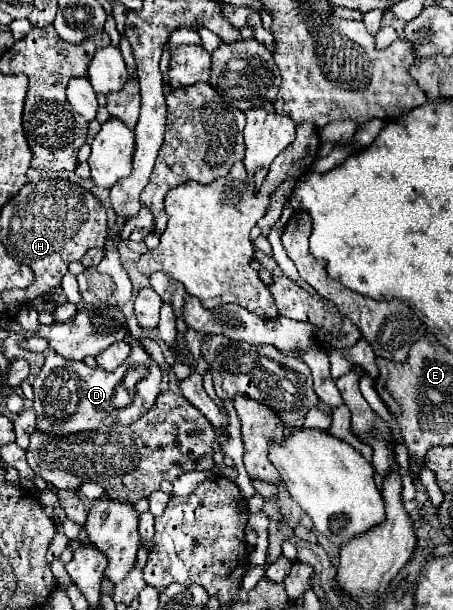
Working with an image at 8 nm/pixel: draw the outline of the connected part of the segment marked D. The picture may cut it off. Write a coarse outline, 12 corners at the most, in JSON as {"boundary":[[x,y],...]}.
{"boundary":[[136,338],[112,372],[48,352],[32,382],[38,430],[132,424],[162,370]]}

